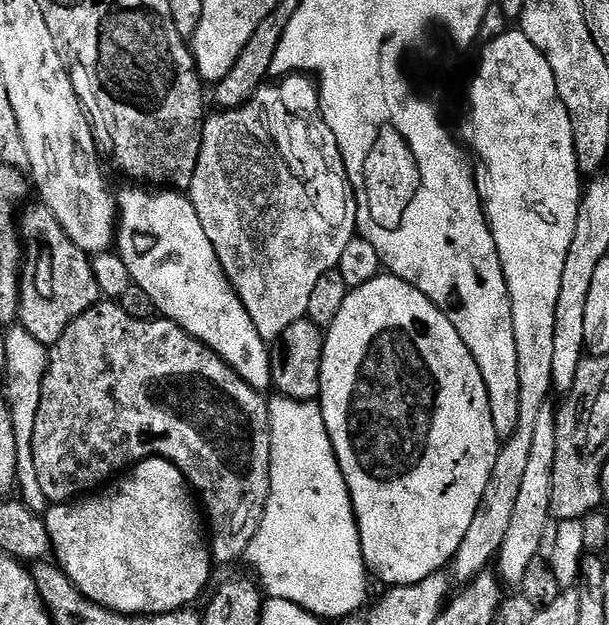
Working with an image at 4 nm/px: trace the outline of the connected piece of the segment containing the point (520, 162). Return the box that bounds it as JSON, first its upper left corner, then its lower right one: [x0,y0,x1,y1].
[450,29,585,585]

